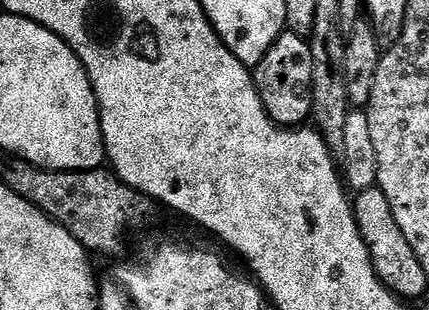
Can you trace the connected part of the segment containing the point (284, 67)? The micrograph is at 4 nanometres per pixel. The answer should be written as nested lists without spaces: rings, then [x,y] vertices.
[[[283,33],[264,53],[264,61],[252,69],[254,87],[272,122],[279,127],[297,129],[311,118],[312,109],[312,53],[303,36]]]

